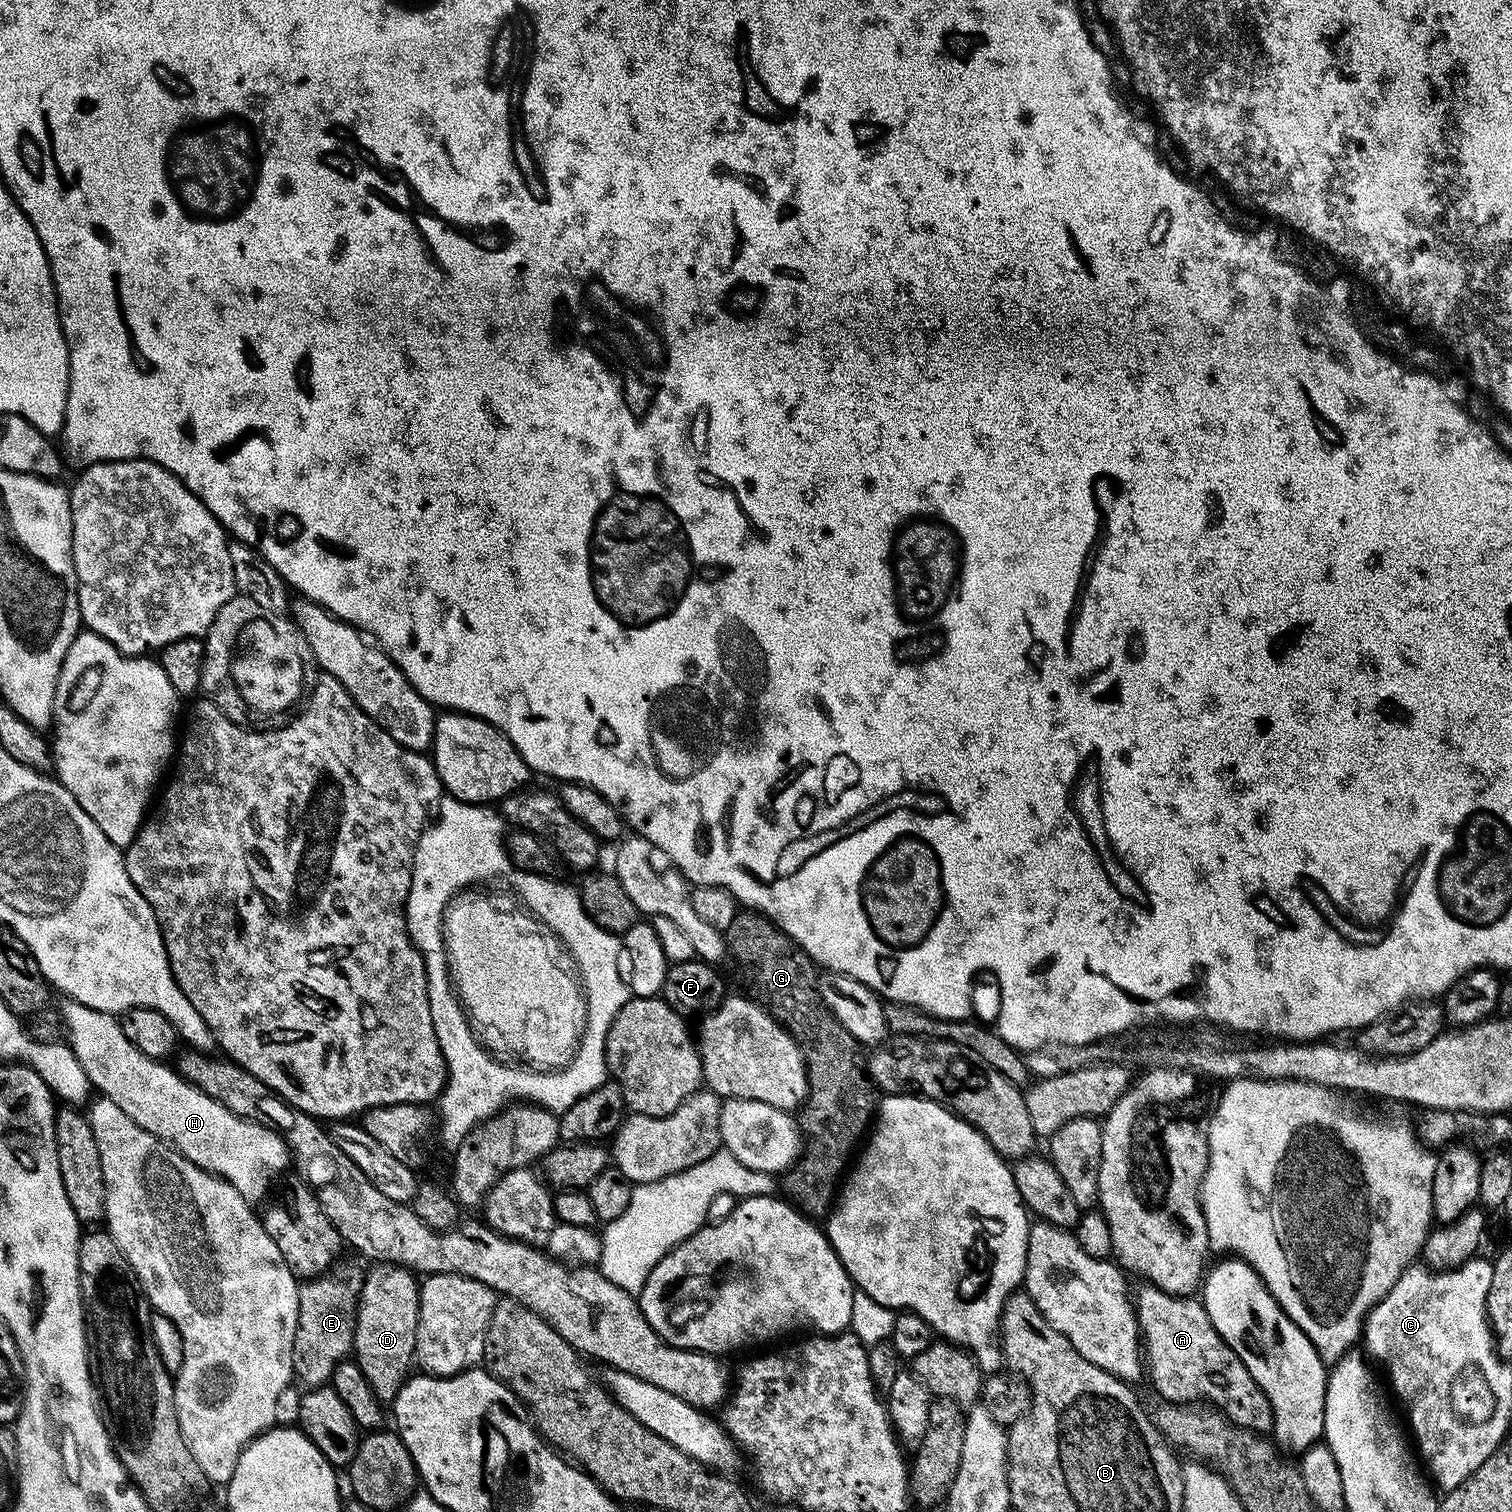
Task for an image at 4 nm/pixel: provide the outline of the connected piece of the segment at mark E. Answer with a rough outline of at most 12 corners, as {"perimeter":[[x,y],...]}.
{"perimeter":[[364,1272],[305,1279],[292,1370],[308,1388],[351,1353]]}

